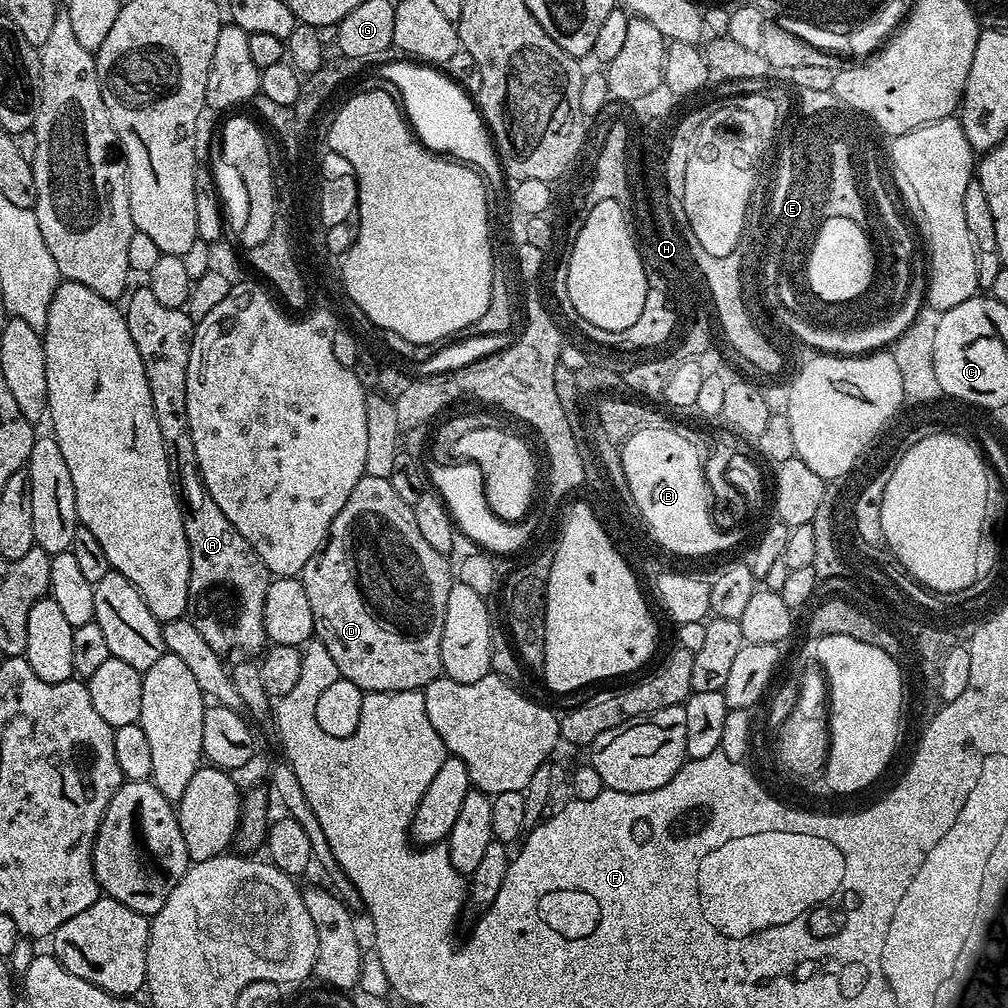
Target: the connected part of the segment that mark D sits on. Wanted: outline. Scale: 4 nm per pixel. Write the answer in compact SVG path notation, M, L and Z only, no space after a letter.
M365 475L350 490L350 498L346 498L346 506L338 510L334 522L328 531L328 539L325 540L323 548L313 554L310 562L301 570L298 579L306 590L306 598L310 601L310 614L312 615L312 630L315 639L326 646L330 658L334 658L334 666L337 673L343 679L354 682L360 691L366 692L419 692L427 688L430 681L441 675L440 666L440 643L442 642L442 622L446 614L446 598L450 598L450 590L454 583L454 568L448 565L449 557L445 553L434 550L434 546L429 546L426 538L422 538L422 533L418 530L418 522L414 522L412 505L407 504L394 490L391 479L374 478Z

